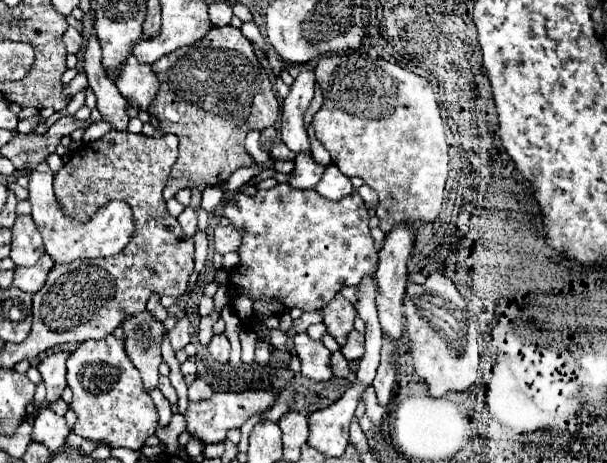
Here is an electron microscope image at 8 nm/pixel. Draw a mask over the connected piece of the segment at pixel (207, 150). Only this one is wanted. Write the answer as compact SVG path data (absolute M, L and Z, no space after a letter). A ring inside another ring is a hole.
M213 27L199 43L191 47L177 49L159 61L153 63L153 71L159 75L159 129L163 133L173 133L179 137L179 159L167 179L167 187L163 191L165 199L175 197L175 193L183 187L193 187L197 183L203 185L223 185L231 173L239 167L253 165L253 159L247 155L243 141L252 130L263 131L266 119L279 117L279 103L275 99L271 81L265 69L259 65L253 45L249 39L241 35L235 27Z

